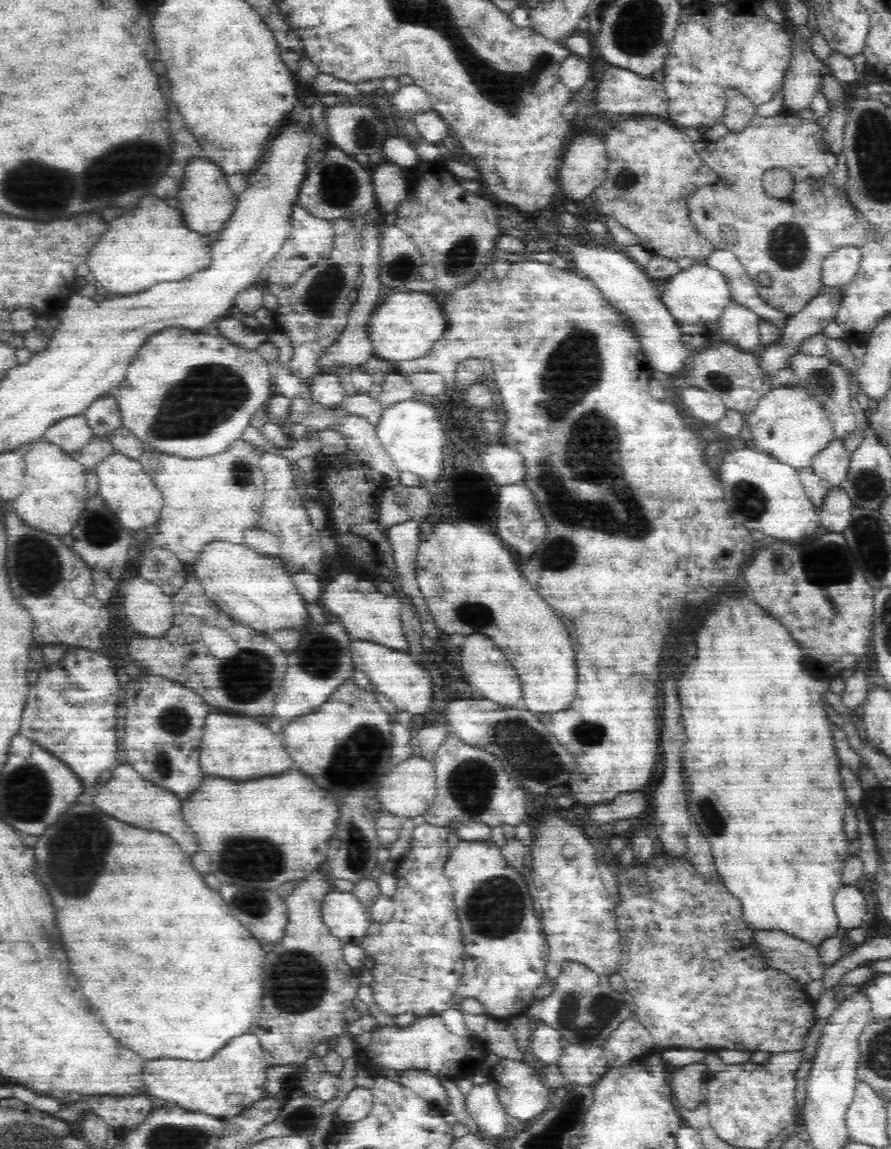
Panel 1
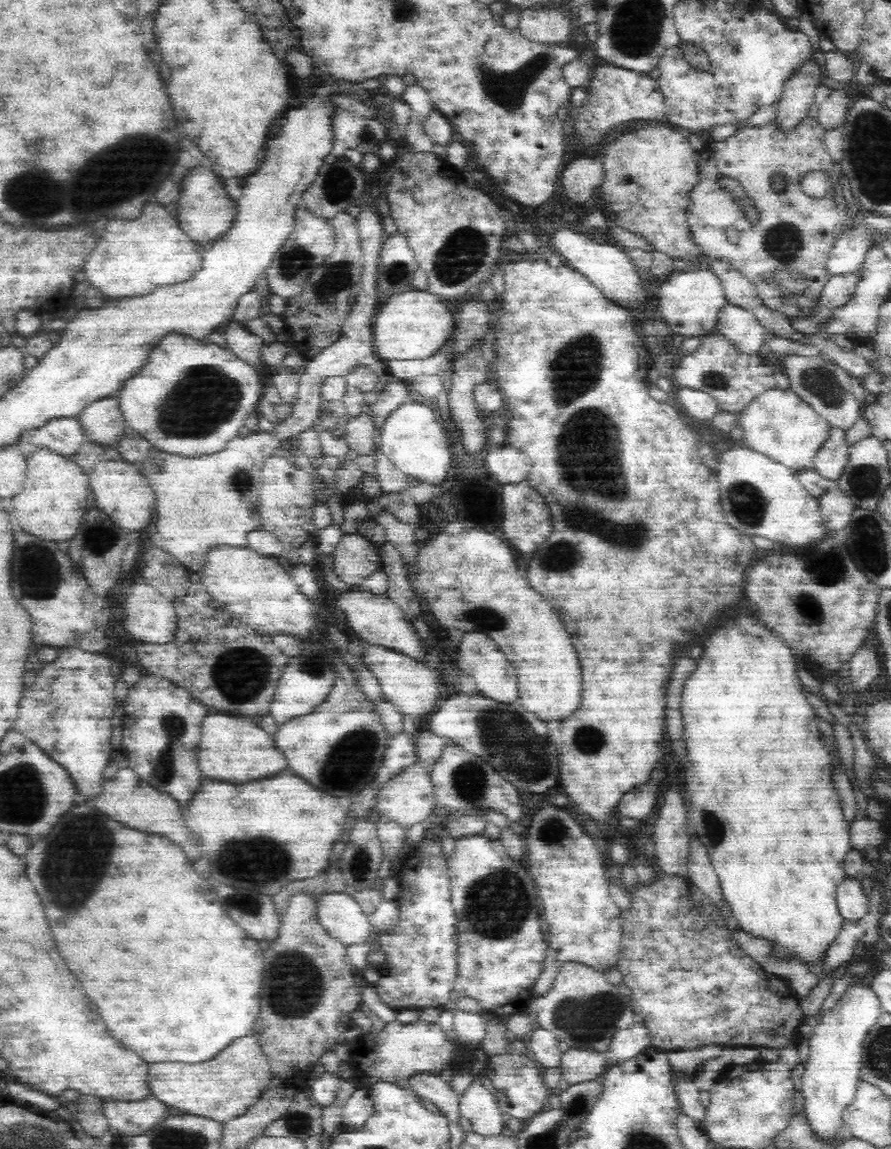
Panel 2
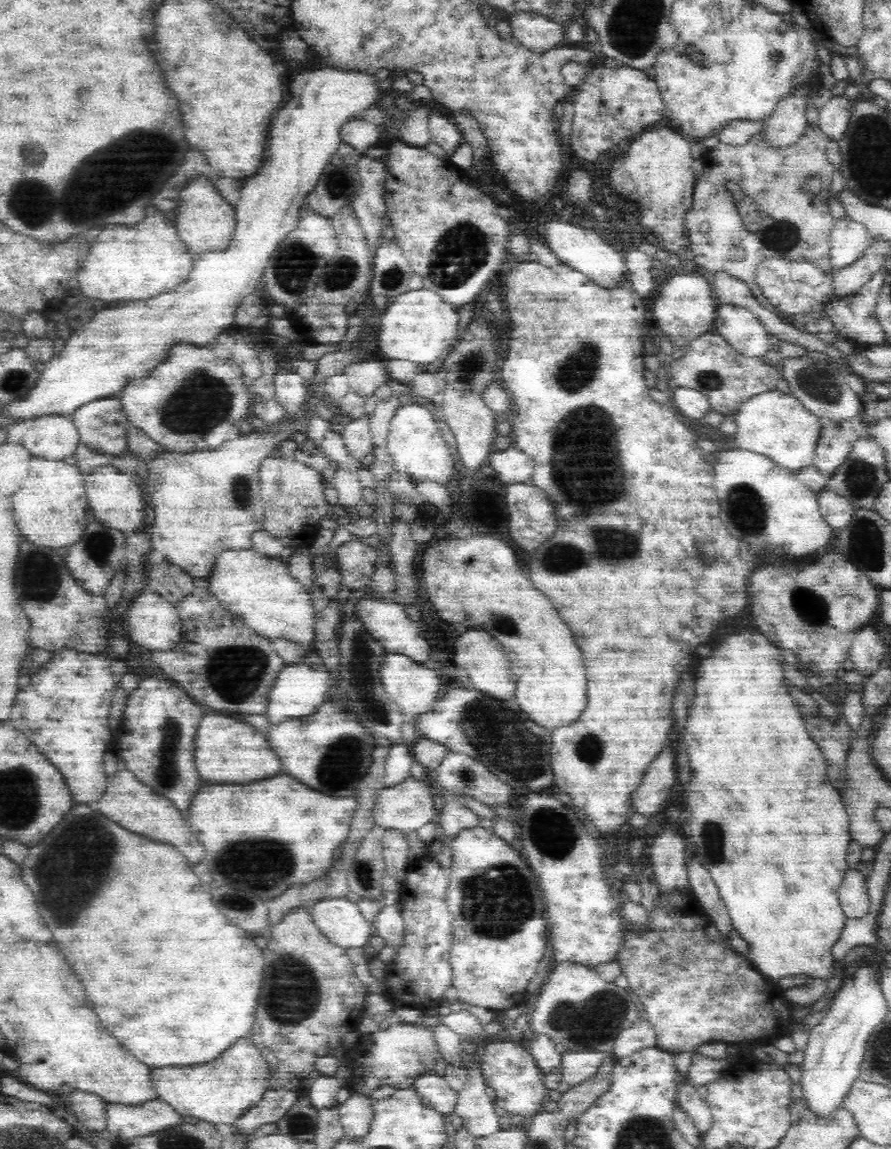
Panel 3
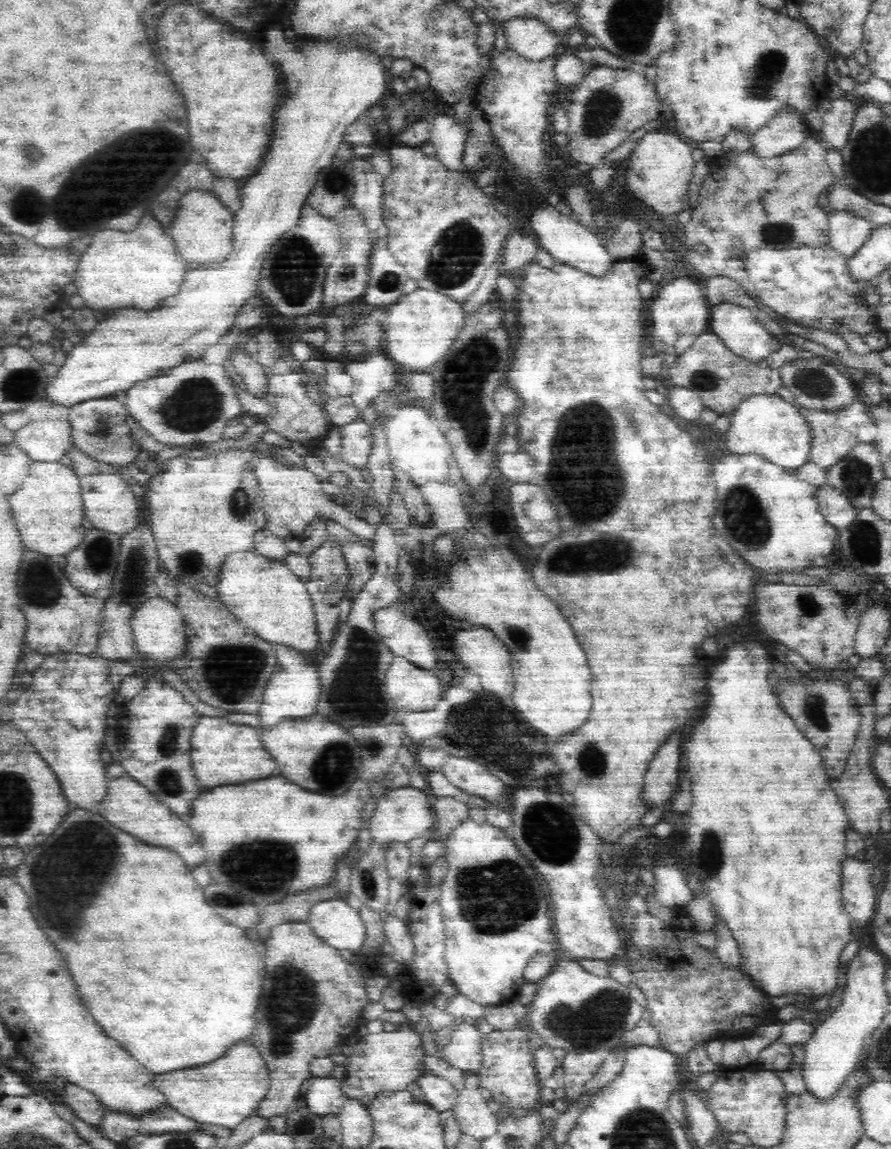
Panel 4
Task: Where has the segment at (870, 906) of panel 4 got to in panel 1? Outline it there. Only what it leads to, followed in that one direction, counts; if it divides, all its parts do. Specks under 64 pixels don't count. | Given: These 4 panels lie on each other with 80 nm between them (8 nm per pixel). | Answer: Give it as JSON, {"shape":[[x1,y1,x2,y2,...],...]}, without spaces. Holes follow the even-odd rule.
{"shape":[[842,885,834,895,832,908,834,909,837,928,840,932,852,930,852,928,856,930,858,927,868,924,864,920,864,916,866,916,865,898,864,895,862,895,861,888,859,886]]}

